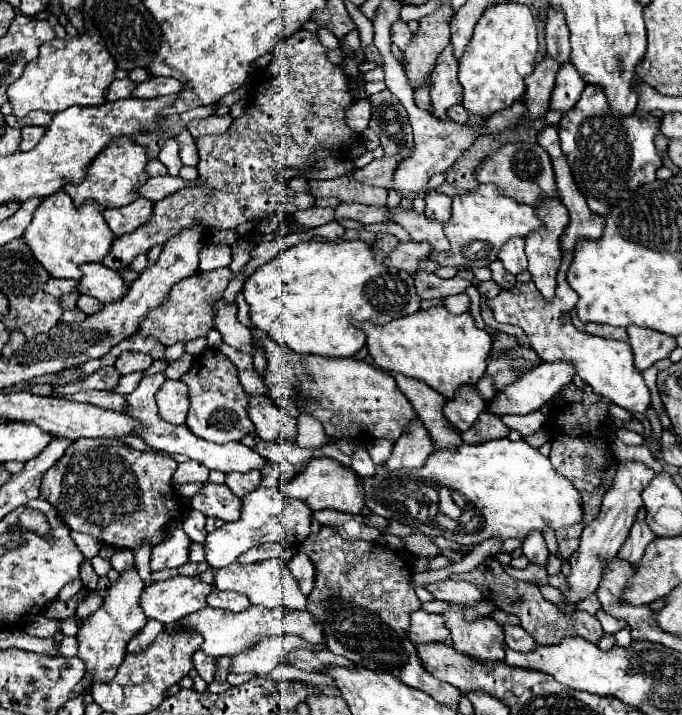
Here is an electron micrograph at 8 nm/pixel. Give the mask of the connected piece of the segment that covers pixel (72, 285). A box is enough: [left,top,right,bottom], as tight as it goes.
[45,278,79,296]

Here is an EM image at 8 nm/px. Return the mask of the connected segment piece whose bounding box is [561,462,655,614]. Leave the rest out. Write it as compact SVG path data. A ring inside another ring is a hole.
M619 462L613 484L603 496L599 516L591 524L585 526L585 530L581 534L581 544L579 544L577 552L573 552L569 558L571 574L567 576L567 584L571 586L571 590L565 594L565 604L561 606L563 612L567 612L567 614L575 612L575 604L597 590L599 580L605 570L605 564L607 564L607 560L615 558L617 552L621 550L621 546L637 518L637 512L643 506L641 492L651 482L653 476L655 476L655 472L649 466L645 466L643 462Z

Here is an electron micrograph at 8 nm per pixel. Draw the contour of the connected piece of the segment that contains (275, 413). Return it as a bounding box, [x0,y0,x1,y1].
[249,396,297,442]

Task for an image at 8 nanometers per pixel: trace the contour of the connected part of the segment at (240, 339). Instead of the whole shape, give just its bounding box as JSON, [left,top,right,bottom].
[215,300,255,354]

